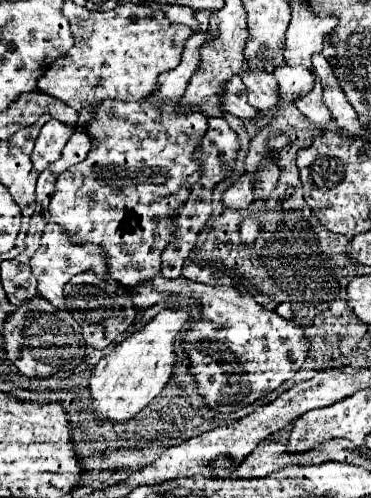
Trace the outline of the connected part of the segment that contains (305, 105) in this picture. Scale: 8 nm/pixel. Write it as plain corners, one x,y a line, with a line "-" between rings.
315,76
315,86
311,92
307,92
307,96
297,98
295,106
301,110
303,116
307,116
317,128
325,126
331,120
331,112
327,110
327,106
323,104
323,88
319,86
319,80

